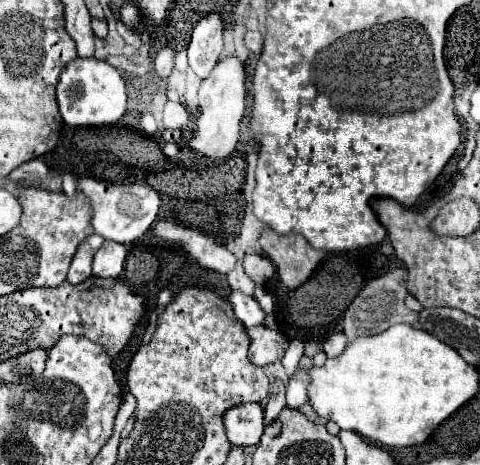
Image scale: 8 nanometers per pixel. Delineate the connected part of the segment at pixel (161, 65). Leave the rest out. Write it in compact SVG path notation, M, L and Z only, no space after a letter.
M164 47L158 51L158 55L154 57L154 65L156 65L156 71L162 79L166 79L170 73L172 73L172 57L174 57L174 51L170 47Z

